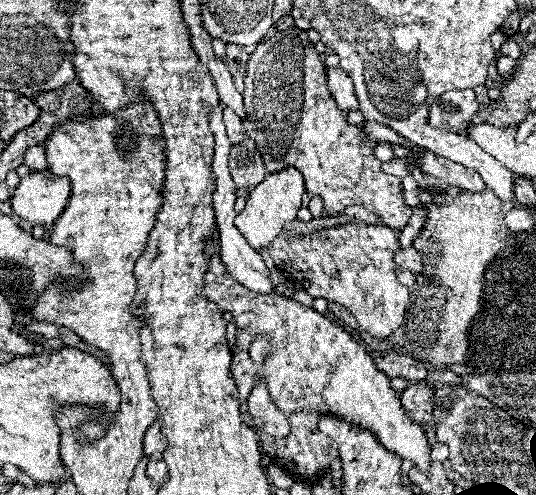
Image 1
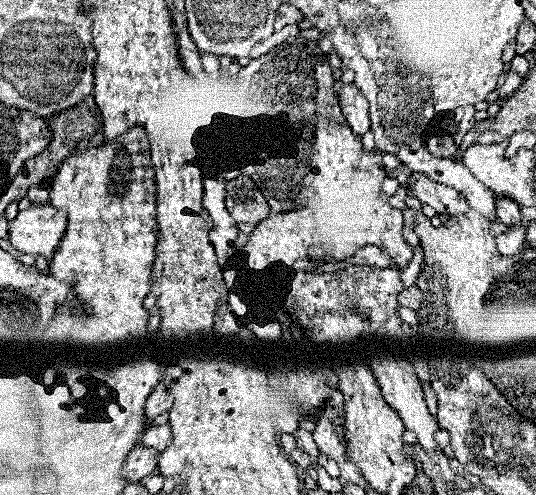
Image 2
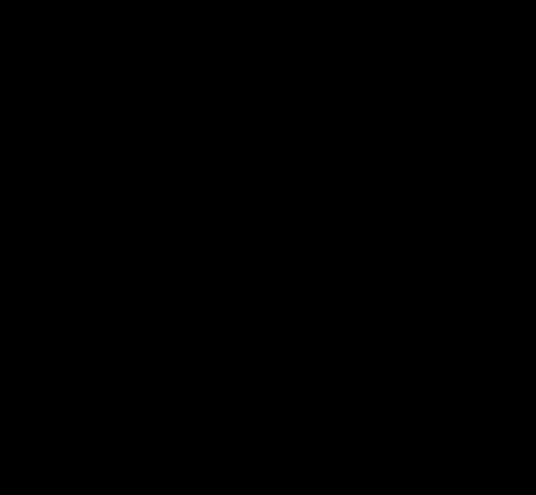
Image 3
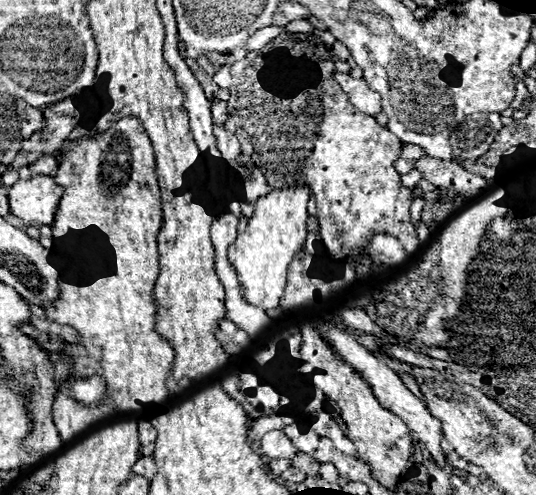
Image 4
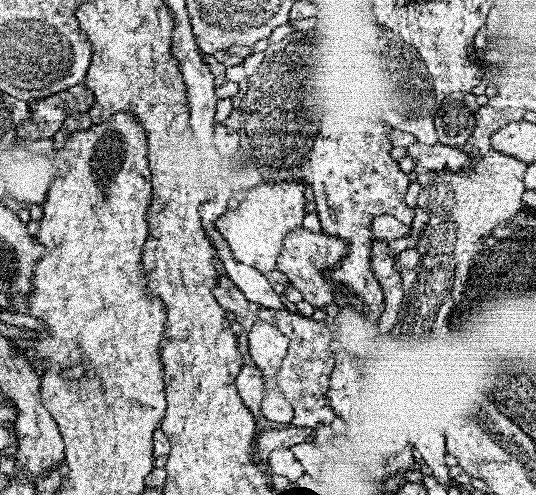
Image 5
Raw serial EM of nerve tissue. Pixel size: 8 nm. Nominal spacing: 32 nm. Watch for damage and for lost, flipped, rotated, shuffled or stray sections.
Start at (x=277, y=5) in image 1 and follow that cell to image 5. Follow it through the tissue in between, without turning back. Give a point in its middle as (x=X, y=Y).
(x=304, y=10)

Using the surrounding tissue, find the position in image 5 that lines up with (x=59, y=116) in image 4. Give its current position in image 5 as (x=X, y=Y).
(x=49, y=108)

